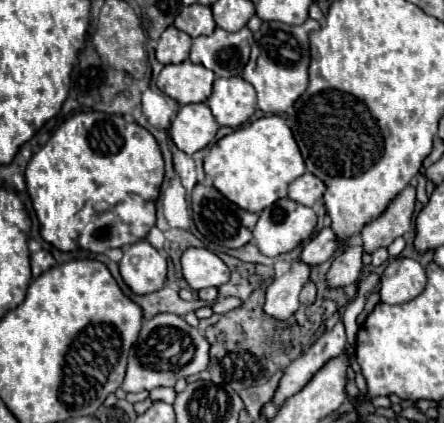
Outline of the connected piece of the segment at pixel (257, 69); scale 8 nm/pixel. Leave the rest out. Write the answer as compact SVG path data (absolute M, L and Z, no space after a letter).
M306 19L306 23L302 25L264 21L262 27L254 33L252 57L250 63L244 67L244 79L252 83L256 89L258 109L266 113L284 113L306 91L308 65L310 65L308 33L318 27L320 23L314 19Z

